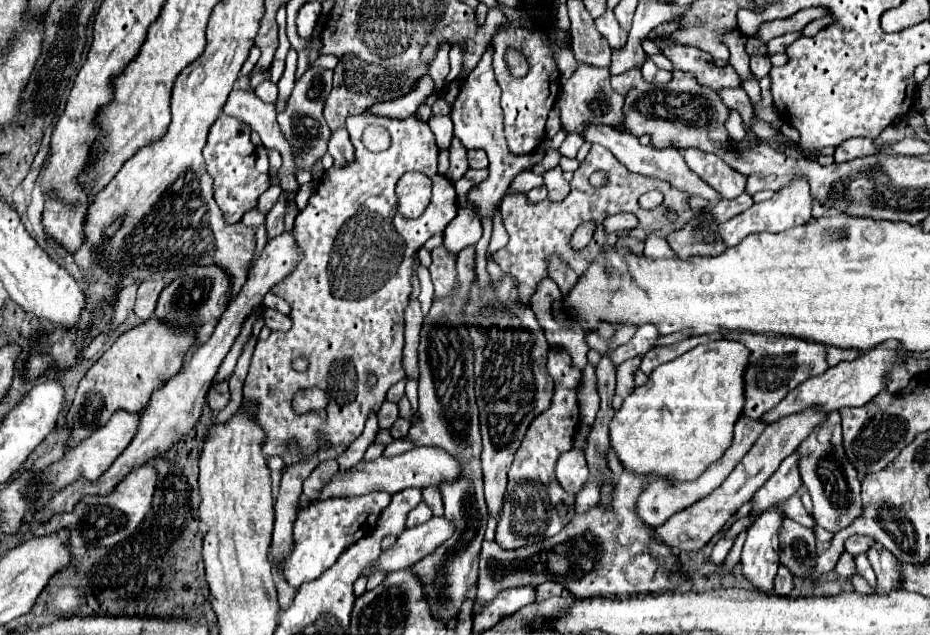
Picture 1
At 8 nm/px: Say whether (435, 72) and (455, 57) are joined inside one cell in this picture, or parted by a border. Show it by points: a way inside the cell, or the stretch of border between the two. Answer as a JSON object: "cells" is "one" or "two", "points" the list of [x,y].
{"cells":"two","points":[[446,85],[445,79],[450,71],[449,52],[451,50],[451,47]]}

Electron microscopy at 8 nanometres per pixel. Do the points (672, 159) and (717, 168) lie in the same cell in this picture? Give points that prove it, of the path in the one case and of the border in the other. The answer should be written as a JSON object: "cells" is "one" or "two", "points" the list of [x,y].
{"cells":"two","points":[[683,151],[688,168],[718,192],[720,198]]}

